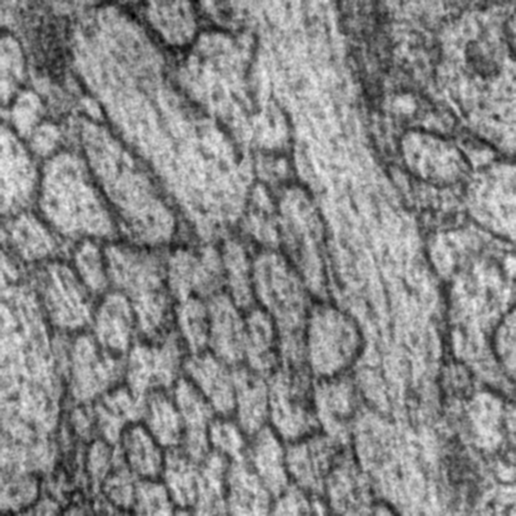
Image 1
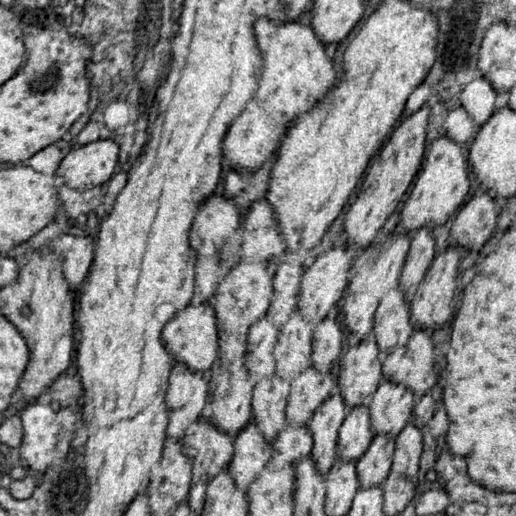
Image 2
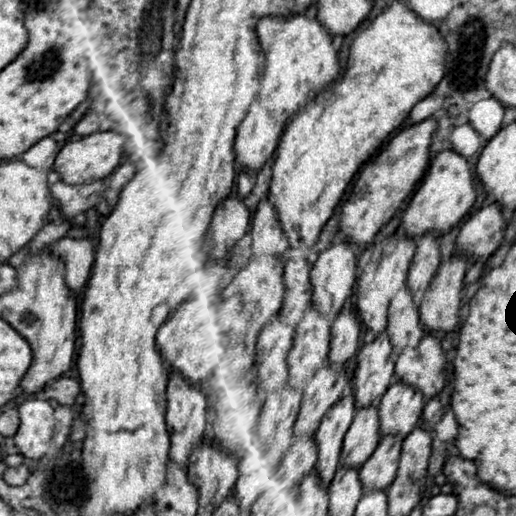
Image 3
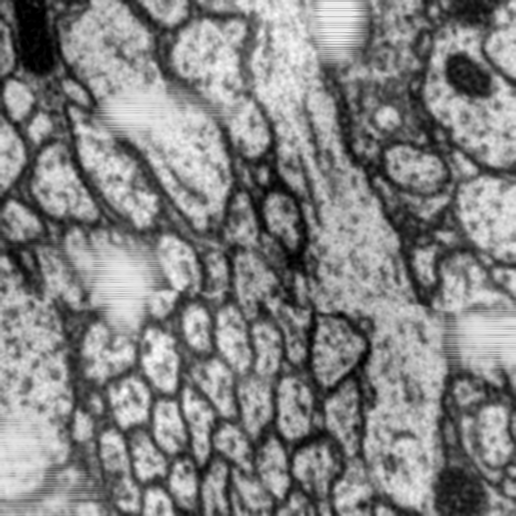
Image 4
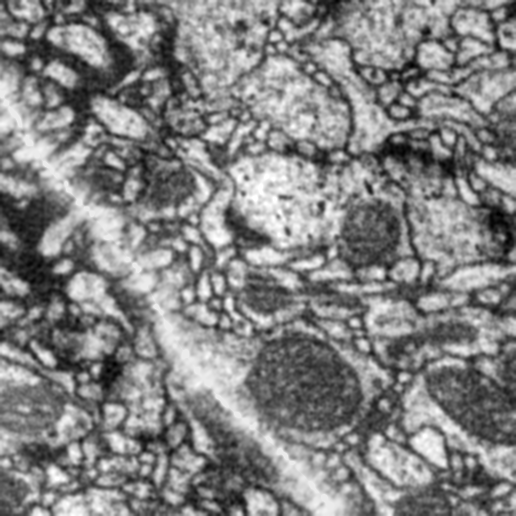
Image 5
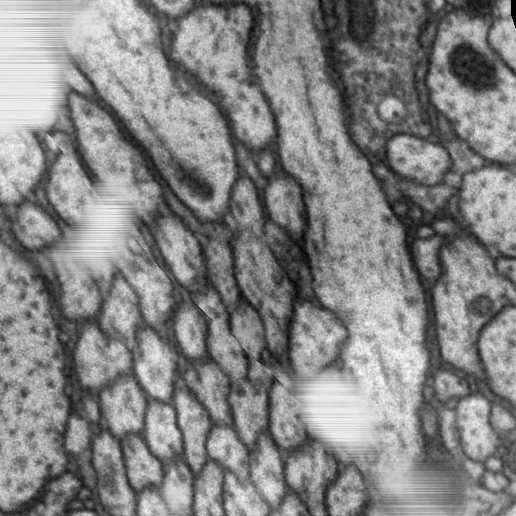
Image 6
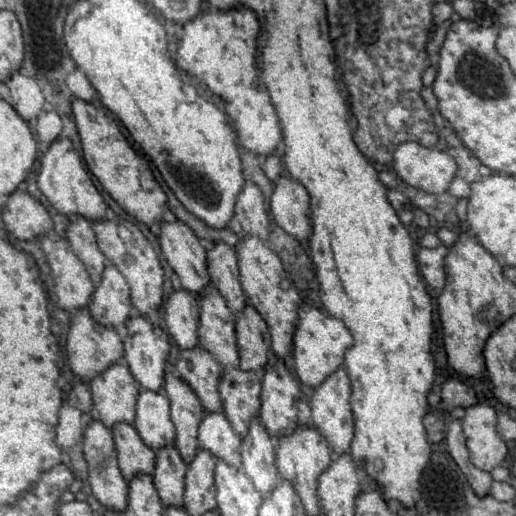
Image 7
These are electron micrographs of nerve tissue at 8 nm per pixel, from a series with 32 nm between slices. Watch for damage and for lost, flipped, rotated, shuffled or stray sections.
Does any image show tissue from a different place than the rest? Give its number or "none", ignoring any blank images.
5

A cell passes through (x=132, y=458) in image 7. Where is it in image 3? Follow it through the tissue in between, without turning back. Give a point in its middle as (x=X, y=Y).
(x=379, y=470)

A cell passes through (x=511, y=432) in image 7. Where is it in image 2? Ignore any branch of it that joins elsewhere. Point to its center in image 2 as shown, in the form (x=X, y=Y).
(x=11, y=432)

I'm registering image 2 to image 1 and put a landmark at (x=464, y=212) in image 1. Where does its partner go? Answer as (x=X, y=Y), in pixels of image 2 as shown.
(x=57, y=216)

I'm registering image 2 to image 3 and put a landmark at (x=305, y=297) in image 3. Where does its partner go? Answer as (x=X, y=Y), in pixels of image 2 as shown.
(x=292, y=301)

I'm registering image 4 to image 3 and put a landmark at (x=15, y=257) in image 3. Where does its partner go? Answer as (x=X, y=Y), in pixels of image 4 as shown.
(x=487, y=258)

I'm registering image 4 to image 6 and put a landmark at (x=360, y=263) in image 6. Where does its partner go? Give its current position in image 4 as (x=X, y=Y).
(x=355, y=271)

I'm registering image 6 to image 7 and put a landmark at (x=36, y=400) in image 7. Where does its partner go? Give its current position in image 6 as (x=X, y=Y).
(x=43, y=408)

